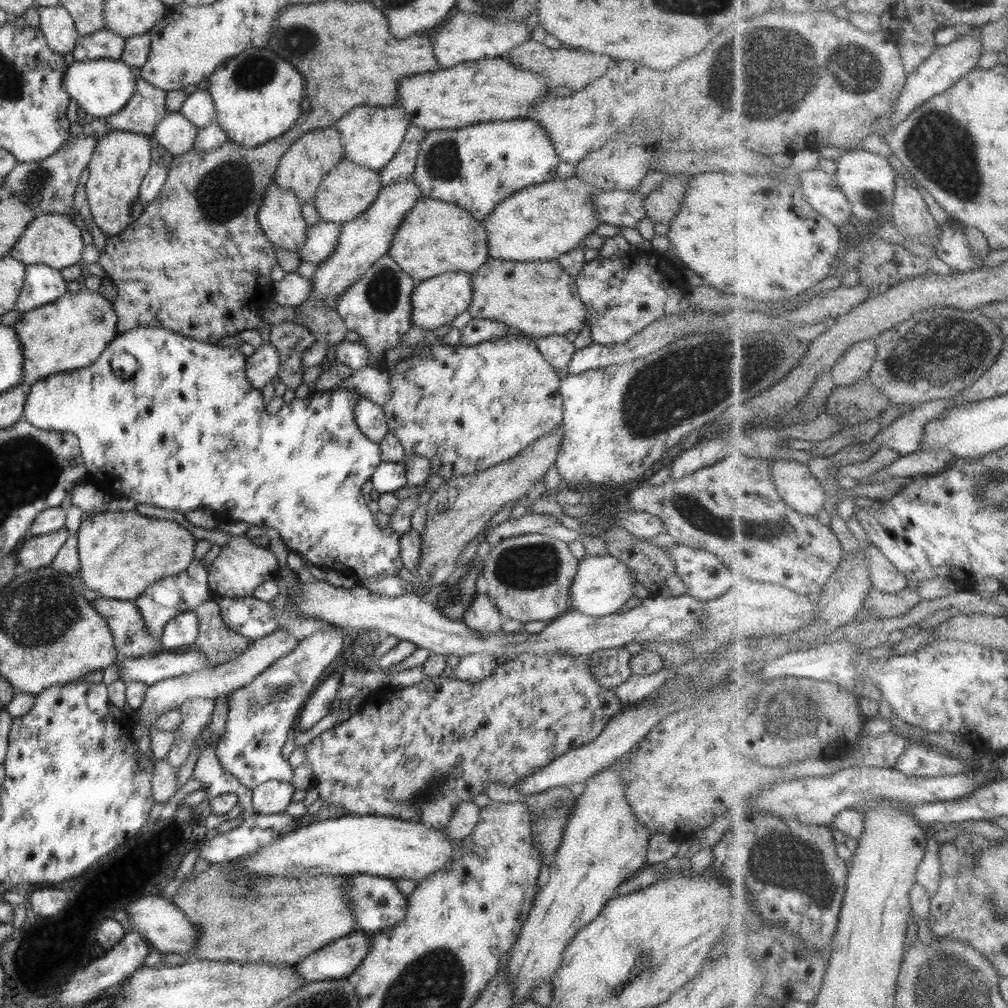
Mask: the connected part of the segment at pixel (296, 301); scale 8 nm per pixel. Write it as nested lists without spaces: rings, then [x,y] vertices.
[[[296,271],[286,273],[282,280],[271,281],[271,302],[280,306],[299,306],[311,293],[311,279],[302,277]]]

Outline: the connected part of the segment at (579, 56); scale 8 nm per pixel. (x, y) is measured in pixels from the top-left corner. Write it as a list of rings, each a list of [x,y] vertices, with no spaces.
[[[532,39],[512,48],[504,56],[504,59],[518,68],[524,68],[534,74],[539,74],[545,79],[545,85],[550,90],[554,90],[556,86],[566,86],[566,88],[574,91],[582,90],[600,76],[604,76],[606,70],[614,64],[614,60],[610,56],[598,56],[598,54],[590,54],[590,52],[568,50],[567,47],[550,49]]]

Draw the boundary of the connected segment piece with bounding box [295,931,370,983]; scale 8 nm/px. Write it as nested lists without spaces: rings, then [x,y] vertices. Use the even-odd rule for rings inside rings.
[[[354,931],[306,956],[302,963],[295,965],[296,971],[309,983],[325,979],[355,979],[356,968],[366,958],[368,948],[370,939],[366,934]]]

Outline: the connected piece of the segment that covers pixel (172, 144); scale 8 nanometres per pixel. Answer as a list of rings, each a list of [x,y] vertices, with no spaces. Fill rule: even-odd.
[[[170,112],[158,122],[153,134],[154,138],[158,140],[158,144],[175,158],[193,150],[198,131],[199,129],[180,112]]]

